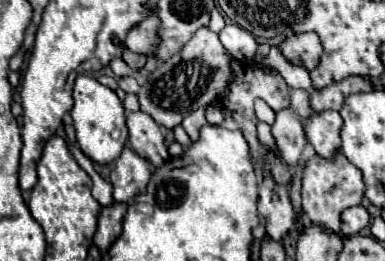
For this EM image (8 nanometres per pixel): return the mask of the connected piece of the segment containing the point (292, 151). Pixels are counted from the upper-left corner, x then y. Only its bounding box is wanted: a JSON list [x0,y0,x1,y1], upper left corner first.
[273,108,307,164]

